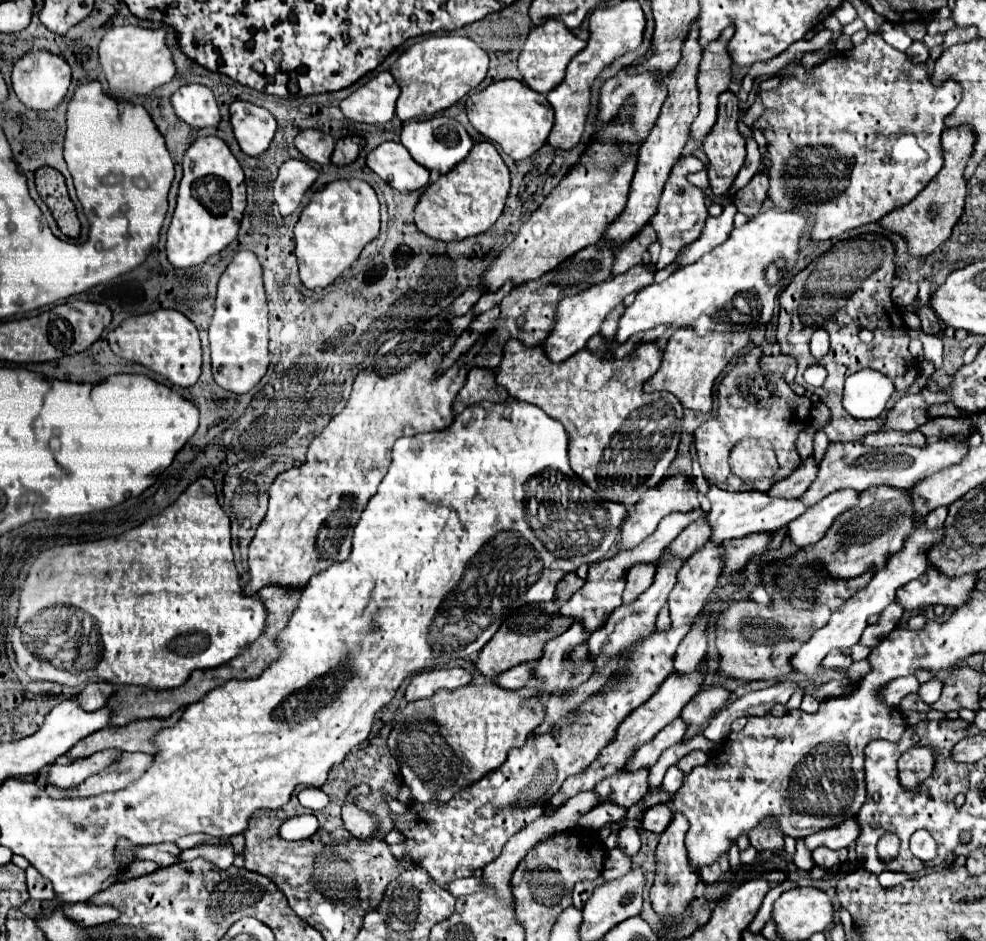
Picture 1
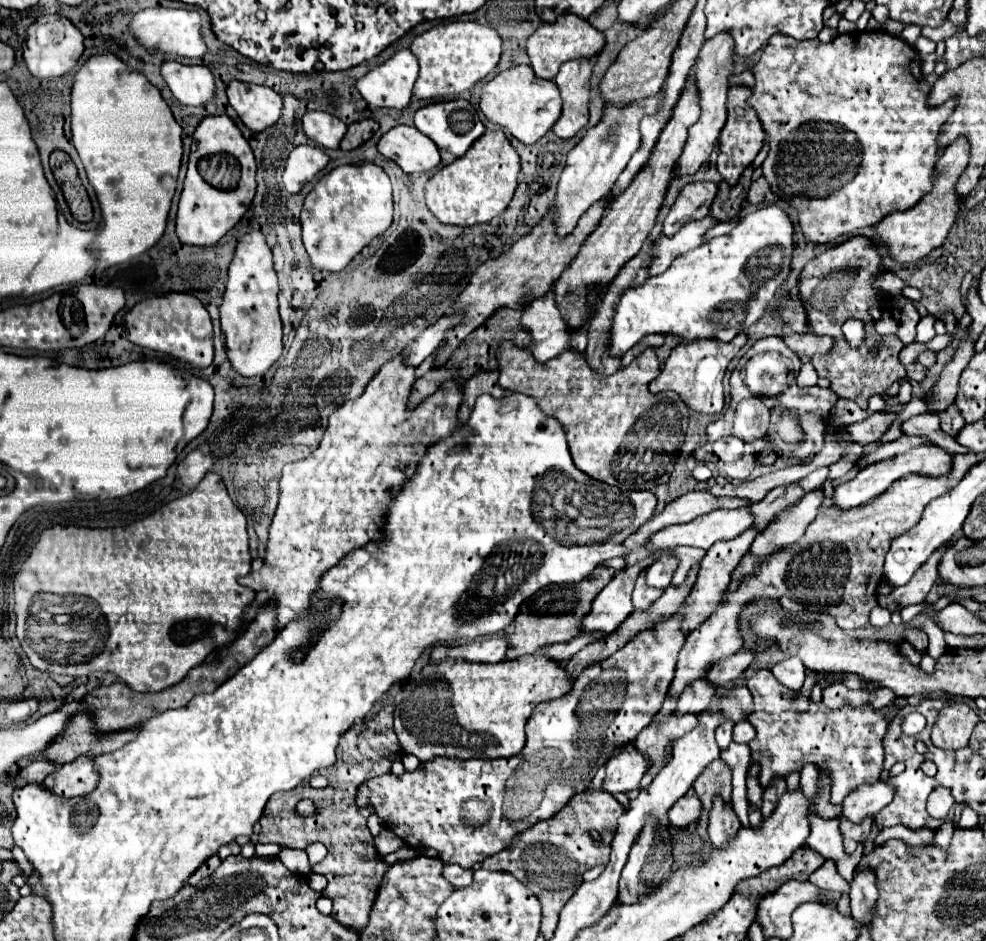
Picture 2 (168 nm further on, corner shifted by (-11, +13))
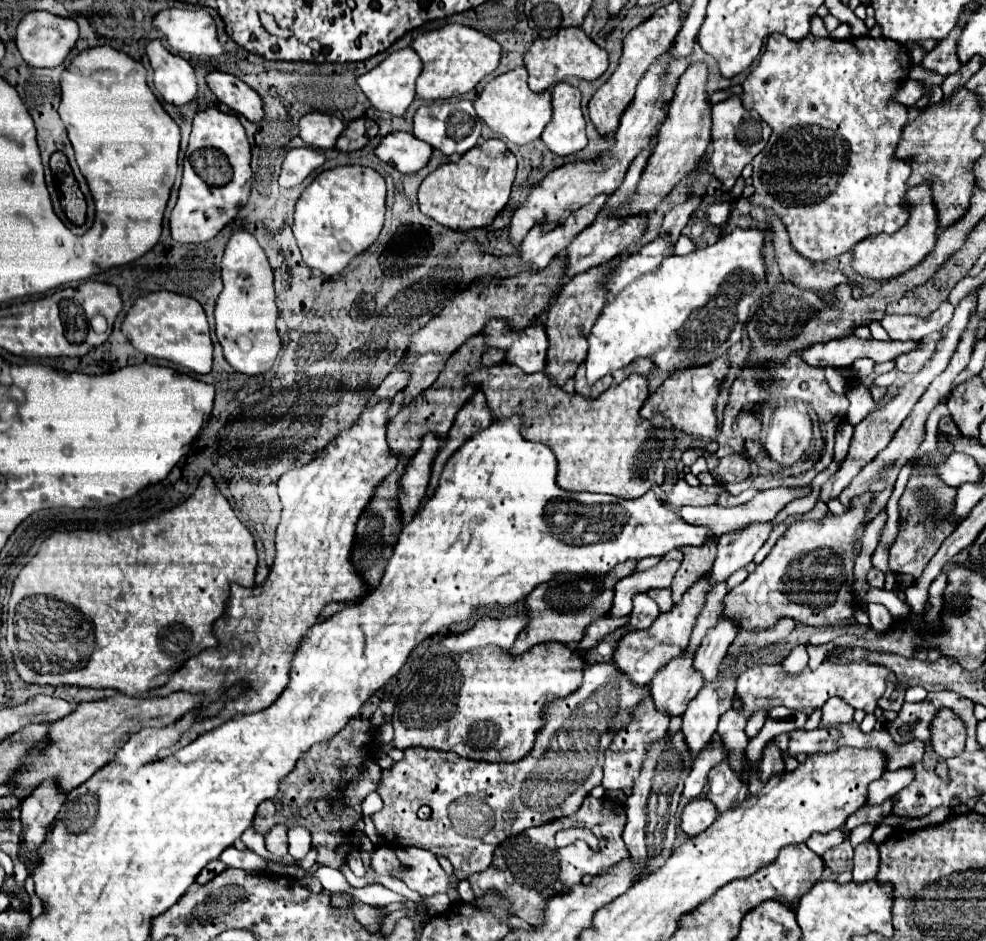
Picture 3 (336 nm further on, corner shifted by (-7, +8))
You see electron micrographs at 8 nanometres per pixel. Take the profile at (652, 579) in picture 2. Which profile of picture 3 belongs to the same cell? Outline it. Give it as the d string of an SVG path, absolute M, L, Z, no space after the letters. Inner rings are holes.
M648 590L648 596L650 596L652 600L656 600L660 612L670 610L670 608L674 606L674 602L672 602L672 598L670 598L670 590Z

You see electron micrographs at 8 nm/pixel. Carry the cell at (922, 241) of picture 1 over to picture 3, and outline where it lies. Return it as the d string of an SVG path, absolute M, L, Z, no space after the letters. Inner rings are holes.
M920 182L908 190L908 198L912 198L912 216L908 222L894 234L876 234L868 236L862 242L854 246L854 270L876 278L876 280L886 280L904 274L906 270L918 266L934 248L936 238L938 238L938 210L932 198L932 184Z

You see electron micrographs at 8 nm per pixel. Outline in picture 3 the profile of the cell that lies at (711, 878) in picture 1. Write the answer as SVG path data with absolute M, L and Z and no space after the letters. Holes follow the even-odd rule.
M722 762L720 766L714 766L708 776L708 800L714 804L716 812L728 812L736 804L742 802L742 792L748 792L748 788L732 774L732 768Z

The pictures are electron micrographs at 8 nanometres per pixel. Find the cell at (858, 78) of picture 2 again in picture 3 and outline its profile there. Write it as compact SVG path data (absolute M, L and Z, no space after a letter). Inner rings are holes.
M782 34L768 36L758 66L742 84L744 108L756 110L772 126L768 146L752 162L756 192L750 202L770 206L776 212L788 228L792 246L804 258L812 262L836 258L872 234L900 230L910 218L910 206L904 198L912 160L894 156L908 122L908 106L894 98L910 68L906 44L888 38L860 36L834 40L810 34L804 42L792 42Z

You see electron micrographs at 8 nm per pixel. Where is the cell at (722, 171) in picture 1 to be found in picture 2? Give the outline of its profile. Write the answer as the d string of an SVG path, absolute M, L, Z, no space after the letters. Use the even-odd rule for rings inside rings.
M730 87L728 91L728 121L720 133L720 153L718 153L718 173L724 177L724 181L728 185L736 185L742 171L754 161L754 157L758 155L758 151L764 147L764 129L762 123L758 119L758 113L752 109L752 105L748 105L748 97L750 97L750 89L748 87Z

